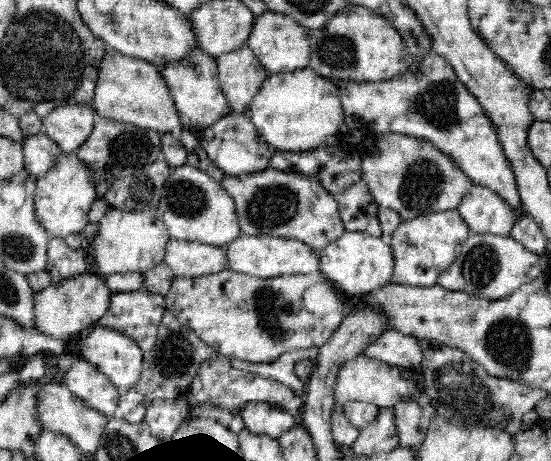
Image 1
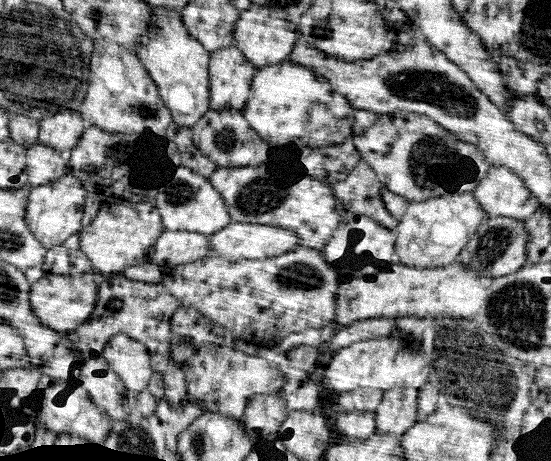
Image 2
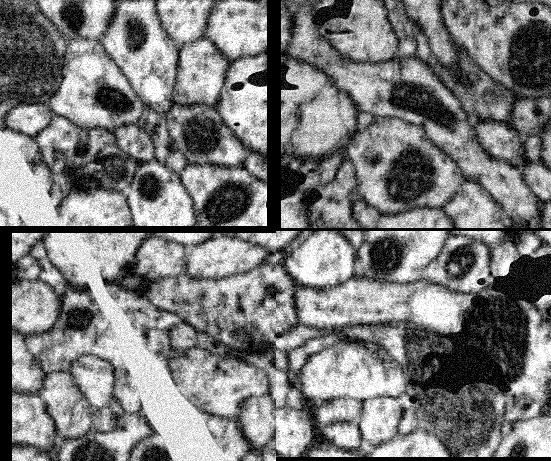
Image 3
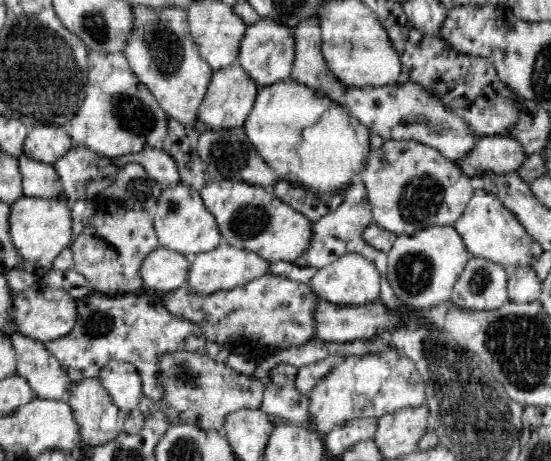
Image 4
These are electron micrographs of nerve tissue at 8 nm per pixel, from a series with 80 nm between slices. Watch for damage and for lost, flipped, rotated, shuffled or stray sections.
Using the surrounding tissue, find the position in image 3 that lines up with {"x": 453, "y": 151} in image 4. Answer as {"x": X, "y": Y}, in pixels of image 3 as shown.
{"x": 442, "y": 134}

